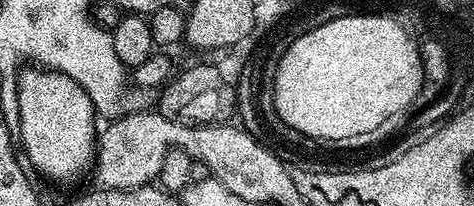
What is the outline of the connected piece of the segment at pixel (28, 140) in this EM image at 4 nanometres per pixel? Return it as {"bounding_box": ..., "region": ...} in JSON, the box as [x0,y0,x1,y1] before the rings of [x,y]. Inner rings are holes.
{"bounding_box":[16,69,96,183],"region":[[[49,69],[26,70],[19,74],[16,96],[16,116],[18,115],[16,135],[20,140],[21,150],[22,147],[26,150],[27,160],[25,159],[25,162],[31,168],[34,166],[40,174],[47,175],[50,179],[56,179],[60,183],[68,183],[72,179],[78,178],[85,170],[87,172],[94,162],[96,154],[96,127],[94,131],[96,112],[94,102],[90,100],[86,90],[76,81],[72,81],[72,77],[68,77],[63,71]]]}

